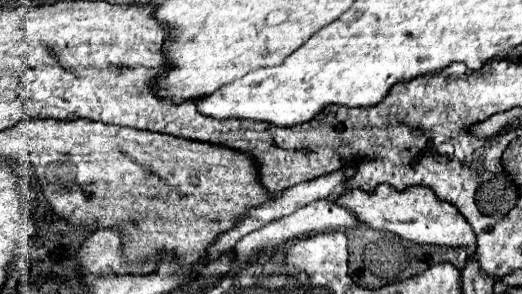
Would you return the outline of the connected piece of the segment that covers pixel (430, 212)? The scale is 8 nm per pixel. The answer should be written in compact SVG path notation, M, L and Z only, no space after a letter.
M378 184L376 192L360 192L360 188L348 188L336 198L336 204L344 204L350 212L360 216L360 224L394 232L406 240L424 242L424 244L438 244L438 246L476 246L476 234L468 220L458 212L454 204L440 200L432 188L424 186L410 186L404 192L396 192L390 184Z

